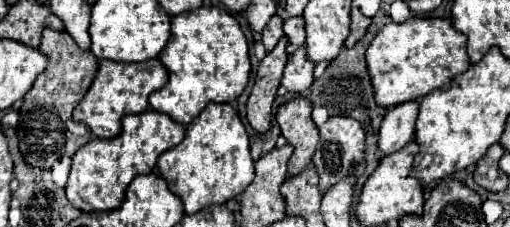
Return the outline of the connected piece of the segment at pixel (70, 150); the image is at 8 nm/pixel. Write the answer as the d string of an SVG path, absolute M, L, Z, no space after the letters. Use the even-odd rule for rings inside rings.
M52 28L42 32L40 50L50 58L50 64L36 78L30 94L26 94L20 106L24 116L18 122L18 134L24 160L38 168L52 168L58 158L74 154L80 146L90 142L88 128L80 122L72 122L72 110L88 92L100 60L92 54L92 50L82 50L68 32L56 32Z

